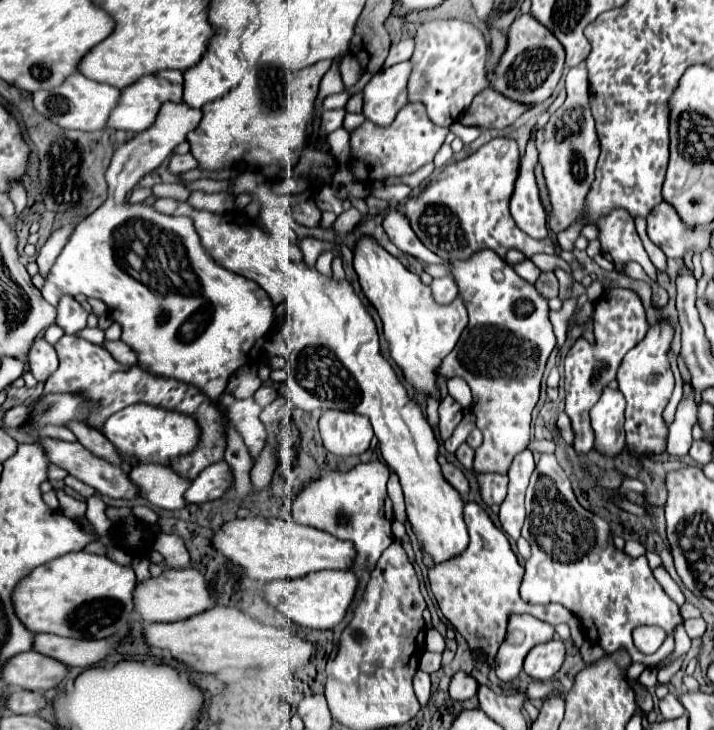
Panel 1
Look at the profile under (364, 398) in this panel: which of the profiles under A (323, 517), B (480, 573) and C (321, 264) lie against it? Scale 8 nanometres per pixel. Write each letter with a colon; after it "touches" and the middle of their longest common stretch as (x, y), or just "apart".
A: touches (387, 465)
B: touches (468, 538)
C: touches (321, 272)

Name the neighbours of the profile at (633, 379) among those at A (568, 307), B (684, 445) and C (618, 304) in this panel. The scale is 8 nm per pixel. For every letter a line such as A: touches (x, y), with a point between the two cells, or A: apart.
A: apart
B: touches (667, 438)
C: touches (629, 350)

